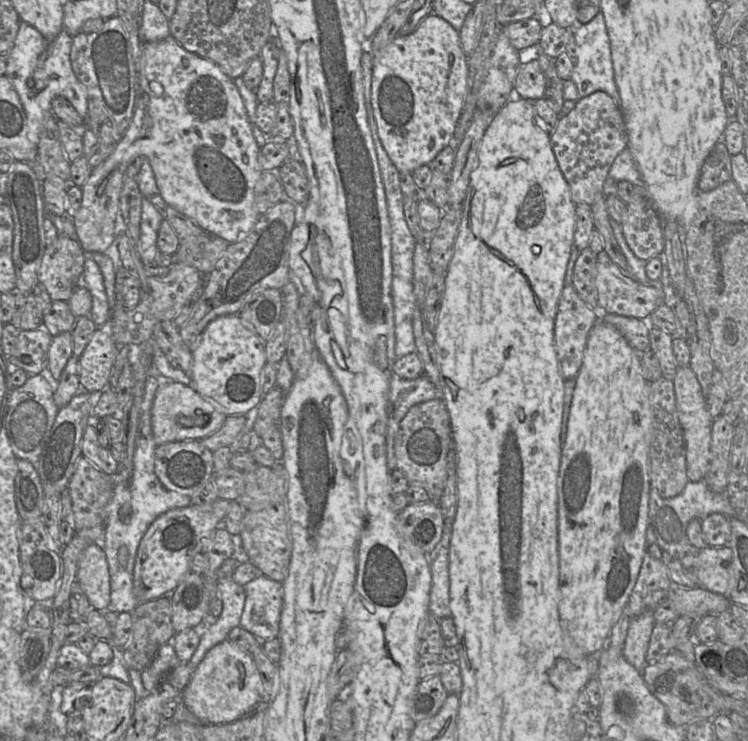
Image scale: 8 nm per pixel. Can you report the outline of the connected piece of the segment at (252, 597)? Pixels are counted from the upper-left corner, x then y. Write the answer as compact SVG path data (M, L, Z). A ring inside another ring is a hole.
M264 575L243 586L246 599L239 626L260 641L278 637L280 615L283 606L283 582Z

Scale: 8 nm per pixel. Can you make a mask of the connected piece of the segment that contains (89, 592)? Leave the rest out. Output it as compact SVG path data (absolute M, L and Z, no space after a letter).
M91 544L82 552L76 581L90 605L98 611L106 611L110 603L110 576L106 554L100 546Z

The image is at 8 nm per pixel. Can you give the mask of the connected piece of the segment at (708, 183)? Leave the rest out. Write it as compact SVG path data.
M718 141L706 157L700 171L699 192L711 191L732 180L731 155L723 141Z

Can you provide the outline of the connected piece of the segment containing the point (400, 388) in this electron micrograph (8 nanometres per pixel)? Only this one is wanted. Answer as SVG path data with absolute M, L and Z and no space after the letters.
M394 373L391 375L386 432L386 456L390 471L398 469L396 467L394 440L398 433L400 422L414 405L432 400L435 397L438 397L438 392L426 375L414 380L402 379Z

